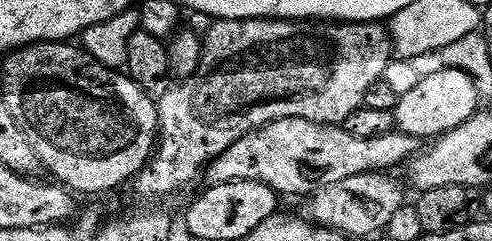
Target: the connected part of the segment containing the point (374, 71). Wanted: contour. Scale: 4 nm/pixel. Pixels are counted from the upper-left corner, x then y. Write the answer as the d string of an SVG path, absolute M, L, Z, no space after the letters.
M220 19L212 22L211 28L206 35L202 36L203 56L201 65L193 77L176 82L163 96L158 96L157 106L159 108L159 141L155 148L155 154L146 167L135 176L133 188L143 199L167 199L170 195L178 193L182 187L187 187L195 178L204 174L208 163L211 163L229 145L237 145L241 137L249 132L261 129L273 121L282 119L304 119L314 123L329 123L332 125L343 124L354 111L358 111L365 101L365 93L374 83L382 80L385 69L391 64L393 58L393 44L391 32L382 22L377 23L337 23L334 21L300 21L298 19Z

